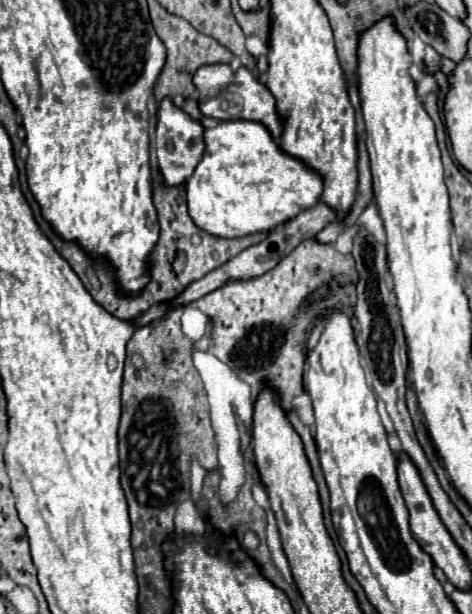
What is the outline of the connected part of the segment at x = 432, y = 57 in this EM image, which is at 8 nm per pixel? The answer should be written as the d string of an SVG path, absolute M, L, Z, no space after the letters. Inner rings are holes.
M427 45L425 51L424 62L426 65L426 71L428 73L435 73L437 70L440 70L439 67L440 55L432 48L432 46Z

